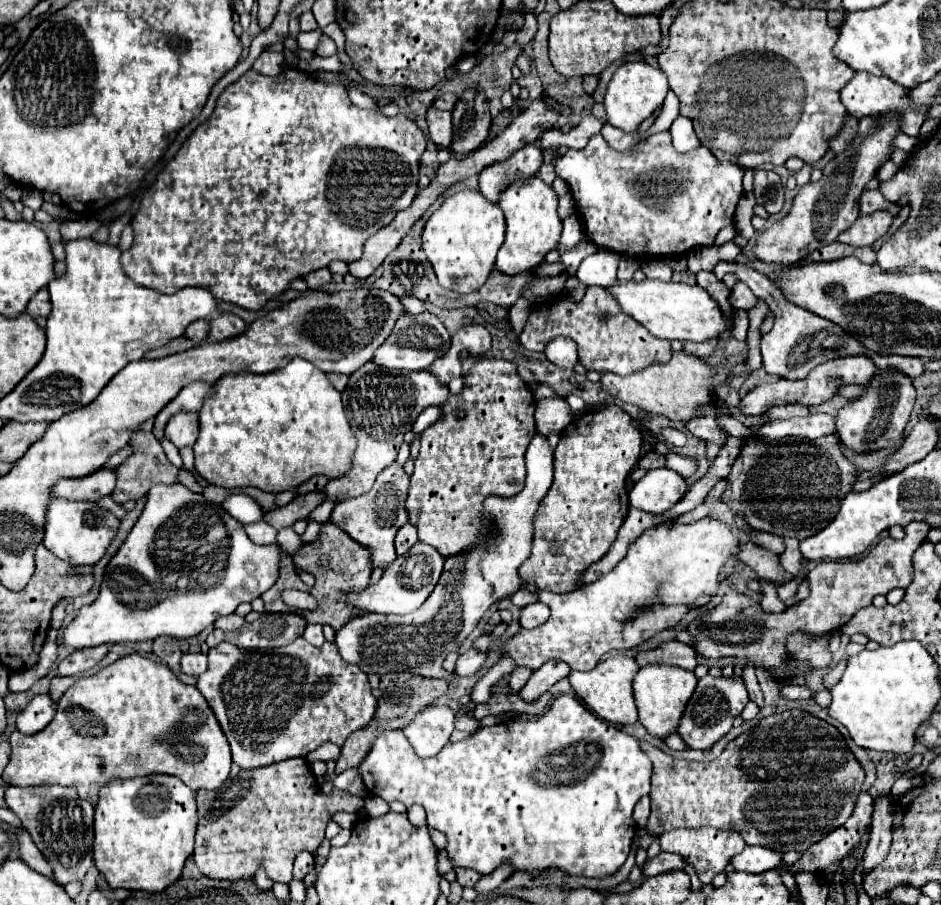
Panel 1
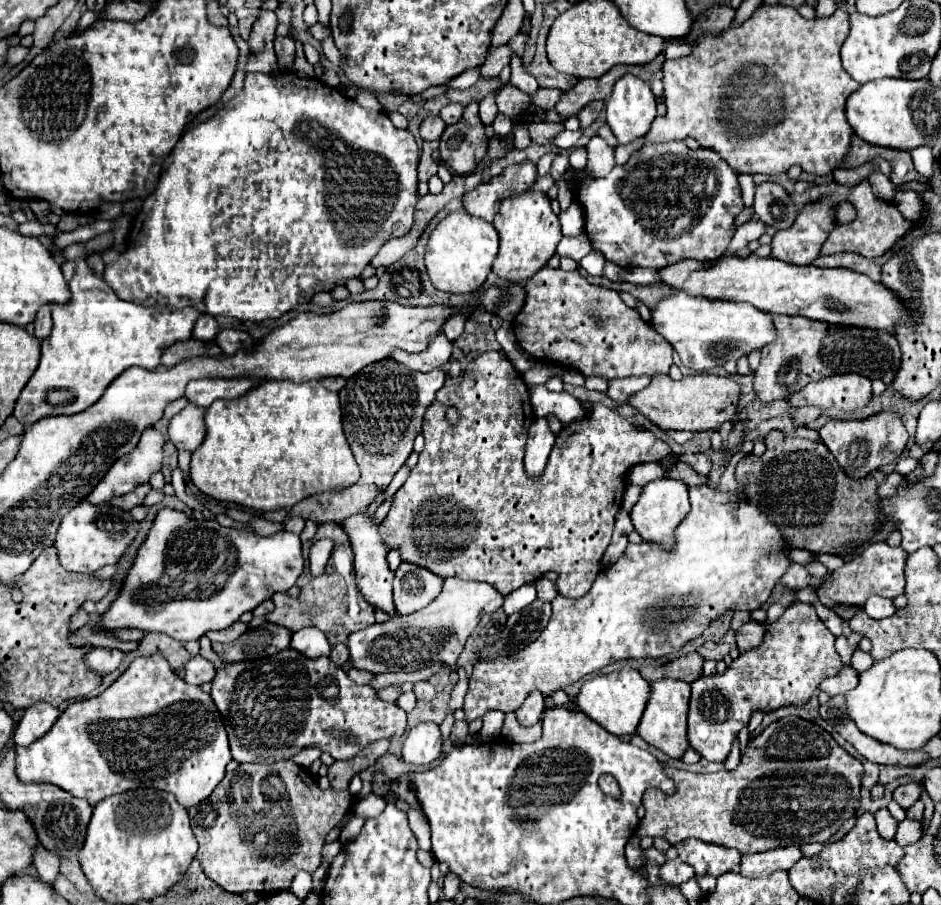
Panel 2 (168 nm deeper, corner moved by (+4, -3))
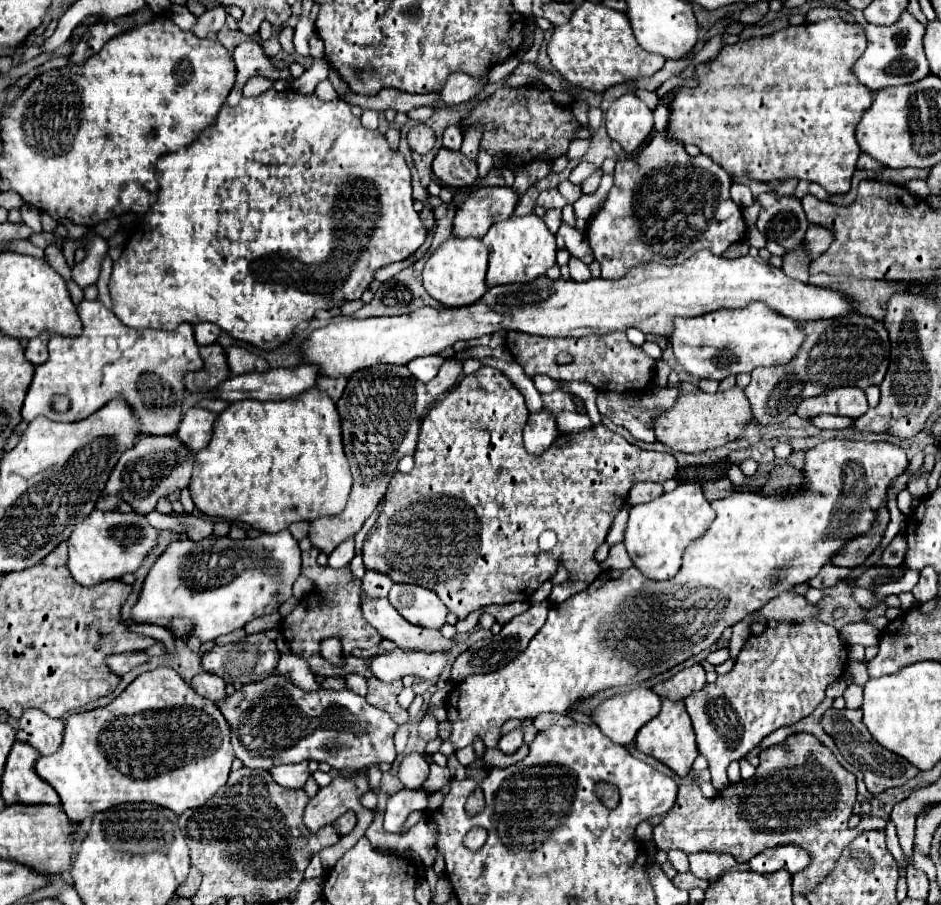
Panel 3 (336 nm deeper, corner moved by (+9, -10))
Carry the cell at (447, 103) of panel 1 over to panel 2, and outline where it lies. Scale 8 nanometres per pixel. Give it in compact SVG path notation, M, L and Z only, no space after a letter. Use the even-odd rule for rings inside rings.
M446 104L442 110L440 110L440 118L446 122L446 124L456 124L456 120L460 120L462 116L462 110L464 106L462 104Z

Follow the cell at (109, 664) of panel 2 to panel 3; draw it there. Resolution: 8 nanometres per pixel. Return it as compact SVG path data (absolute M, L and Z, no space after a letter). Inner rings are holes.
M125 651L125 653L119 653L119 655L111 655L107 659L107 665L117 675L123 675L123 673L147 663L147 661L149 661L149 655L145 651Z

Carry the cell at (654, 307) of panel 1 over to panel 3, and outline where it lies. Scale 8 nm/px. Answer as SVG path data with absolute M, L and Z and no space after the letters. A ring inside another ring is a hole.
M751 303L743 309L719 309L719 311L711 311L707 315L699 315L699 317L677 317L675 319L675 329L673 335L669 337L675 357L677 361L695 377L699 379L715 379L715 381L723 381L729 375L739 375L739 373L751 373L755 367L763 365L763 367L775 367L775 365L783 365L789 363L799 347L805 341L805 333L803 333L803 323L795 321L795 319L787 319L783 315L779 315L777 311L771 311L771 307L767 307L765 303Z

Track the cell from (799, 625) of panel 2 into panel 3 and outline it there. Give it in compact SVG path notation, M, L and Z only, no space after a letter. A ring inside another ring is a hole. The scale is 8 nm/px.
M817 619L781 623L777 629L767 627L759 637L751 635L731 673L719 675L715 683L707 683L683 701L693 721L699 753L709 759L713 787L721 791L729 785L727 767L731 761L745 757L775 729L793 725L813 713L825 699L827 685L843 677L847 661L847 645L837 637L837 629Z

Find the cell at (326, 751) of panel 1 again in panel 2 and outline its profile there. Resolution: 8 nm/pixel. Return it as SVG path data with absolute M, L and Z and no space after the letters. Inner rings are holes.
M304 748L300 754L296 754L292 760L294 762L298 762L302 768L310 768L312 766L312 762L314 760L318 760L318 756L320 756L322 752L318 750L318 748Z

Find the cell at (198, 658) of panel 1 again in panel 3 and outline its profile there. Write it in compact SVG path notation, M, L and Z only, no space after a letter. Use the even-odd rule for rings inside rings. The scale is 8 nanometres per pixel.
M201 671L199 675L195 675L195 679L191 681L193 689L203 695L205 699L211 699L215 701L217 705L221 705L225 699L227 699L227 693L225 693L225 681L219 679L217 675L209 675L205 671Z

